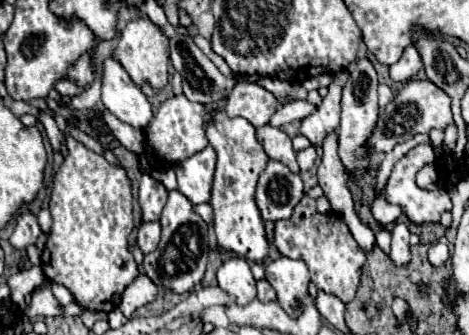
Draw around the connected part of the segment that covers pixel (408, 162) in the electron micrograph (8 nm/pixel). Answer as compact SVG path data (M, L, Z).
M418 145L418 147L414 147L412 151L408 151L408 153L394 165L392 175L390 175L390 179L388 179L388 185L386 185L386 199L388 199L390 203L400 205L400 207L406 211L406 215L410 217L410 221L414 221L414 223L424 223L424 221L436 223L436 221L440 221L440 215L442 215L444 211L450 211L450 209L452 209L452 201L450 201L450 197L448 197L446 191L426 191L426 189L420 189L420 187L416 185L416 173L418 173L424 165L428 165L428 163L434 163L434 149L428 147L428 145Z

